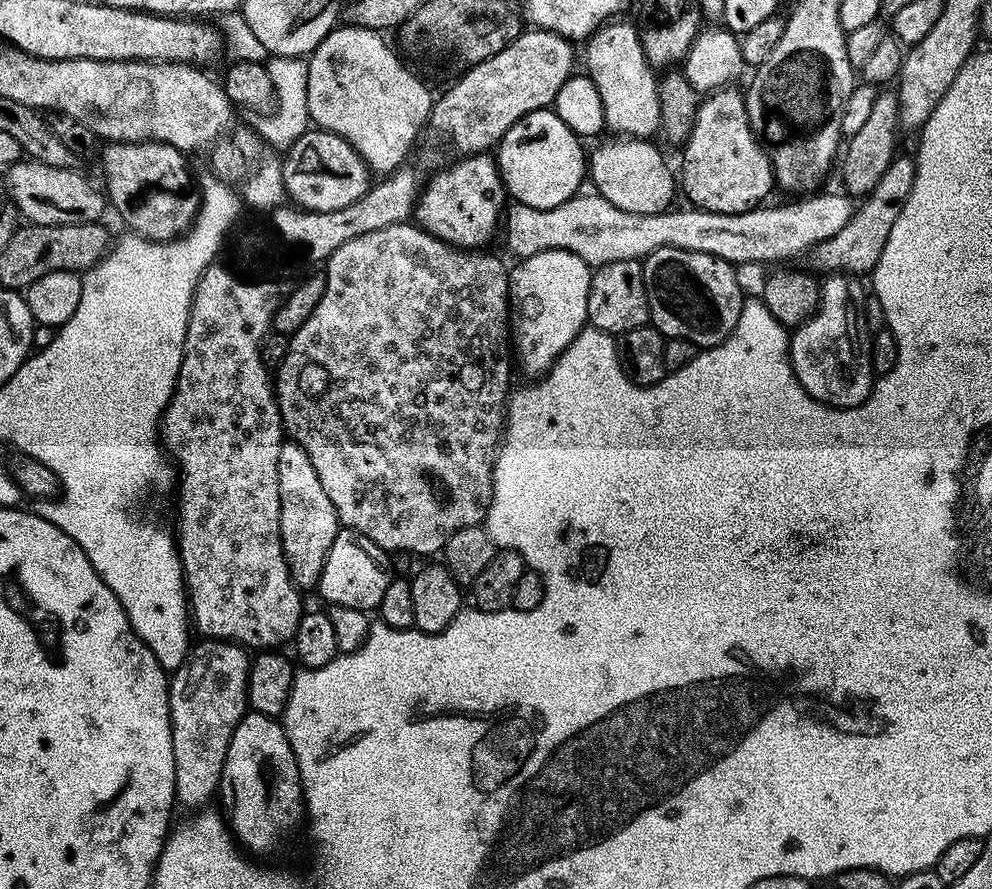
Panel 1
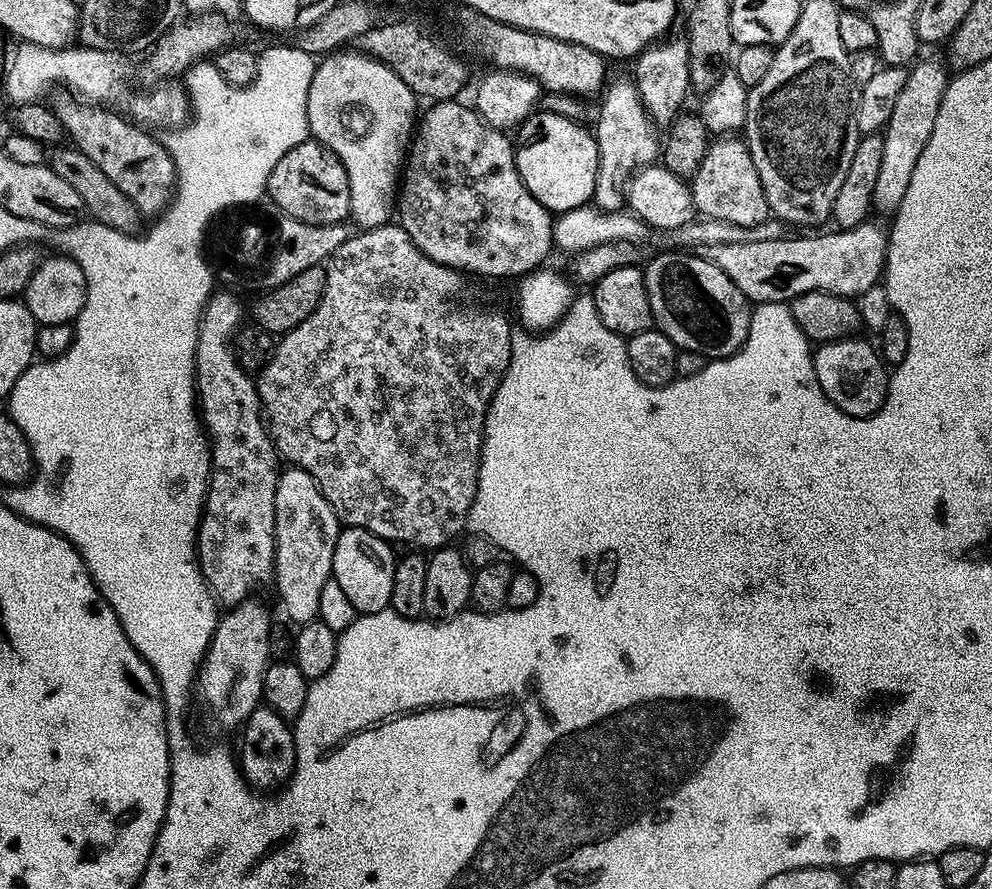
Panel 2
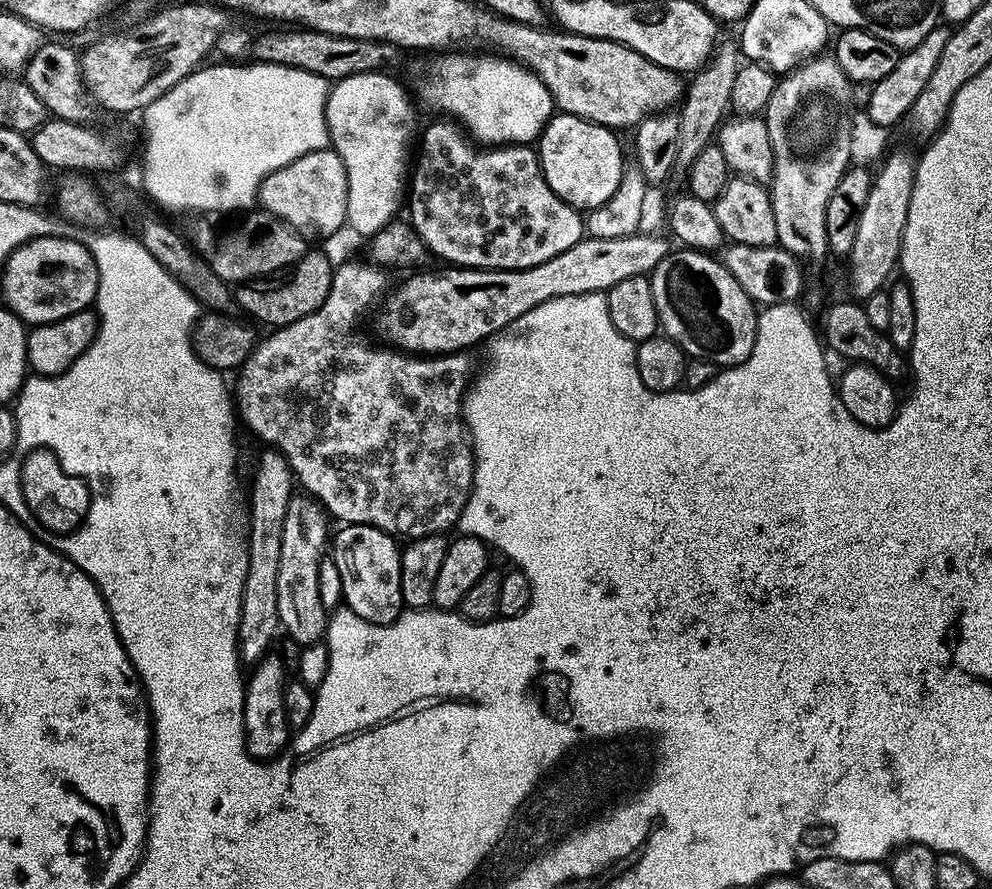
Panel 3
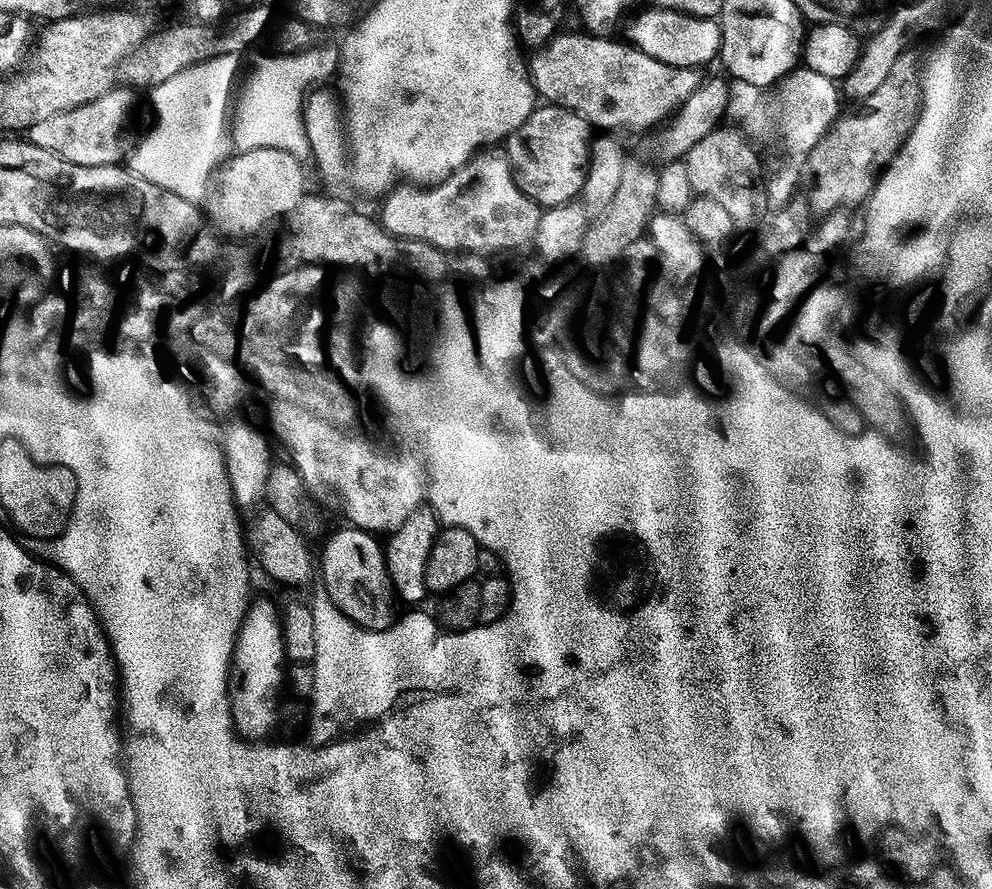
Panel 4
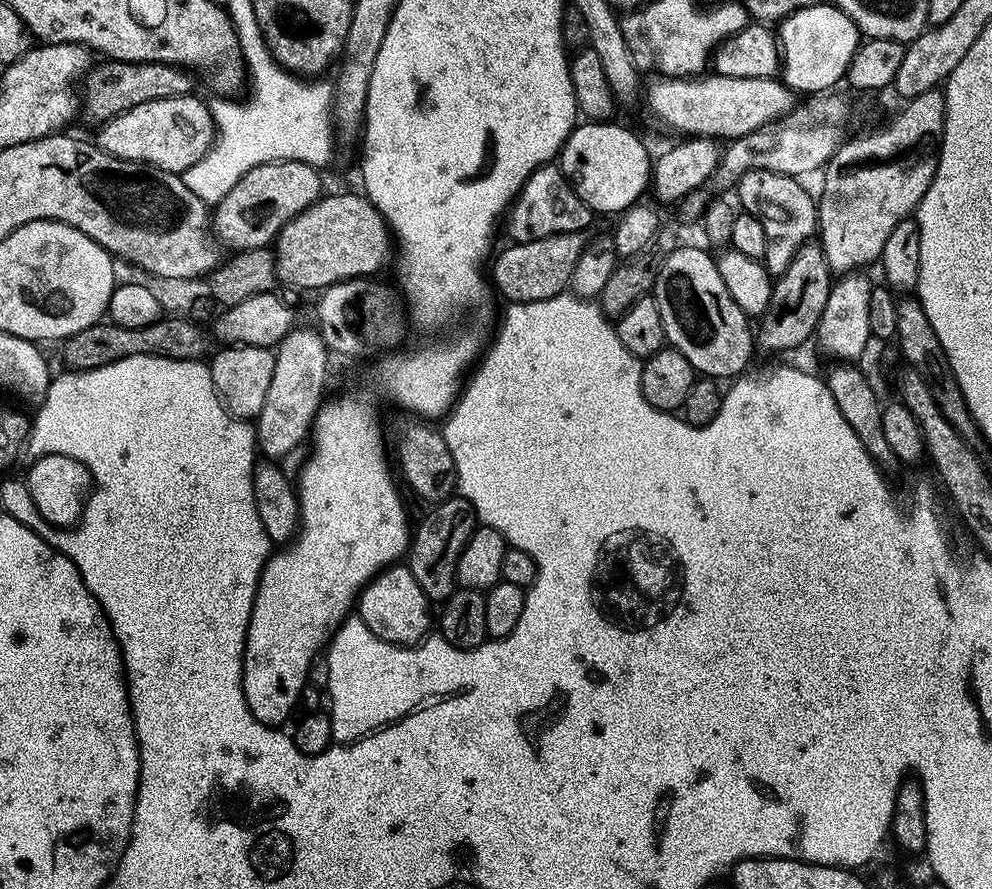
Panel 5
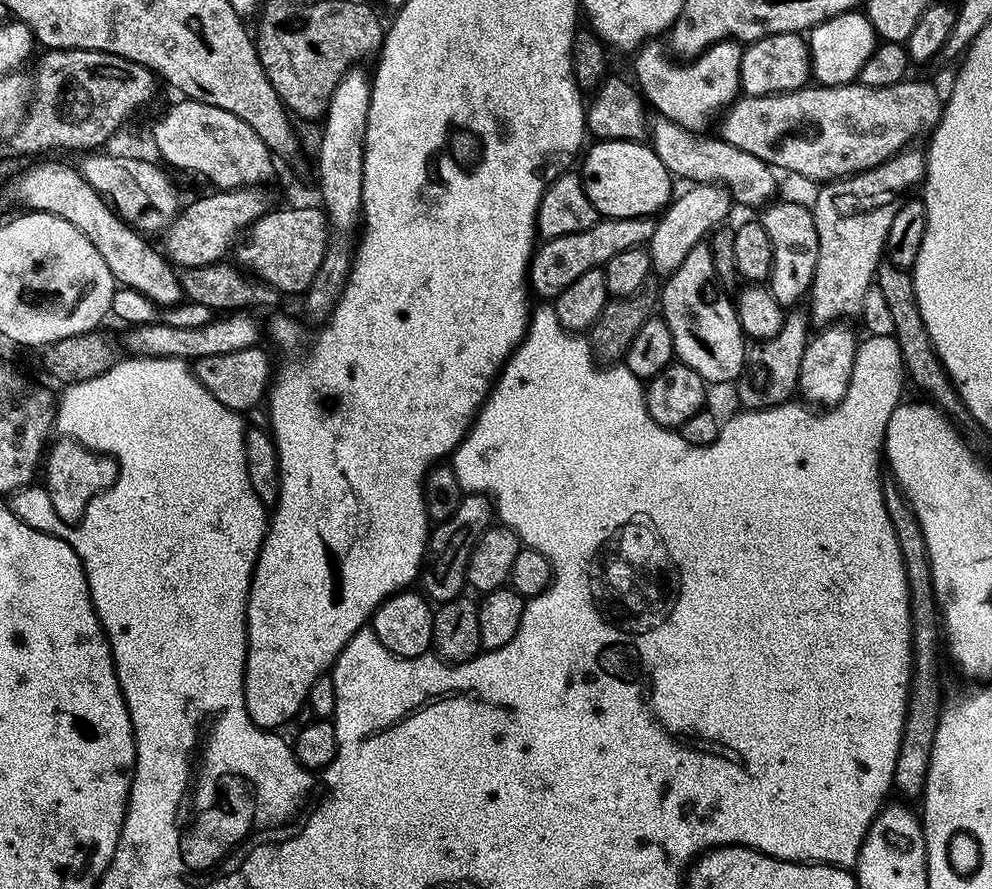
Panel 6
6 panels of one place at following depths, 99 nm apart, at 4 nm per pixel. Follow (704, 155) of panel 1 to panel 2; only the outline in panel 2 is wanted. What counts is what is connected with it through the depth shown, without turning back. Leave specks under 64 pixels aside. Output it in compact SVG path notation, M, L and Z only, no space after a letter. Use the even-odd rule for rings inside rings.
M724 134L709 143L702 166L698 166L690 178L692 206L701 217L730 222L746 229L755 228L769 219L768 203L747 143L735 138L735 135Z

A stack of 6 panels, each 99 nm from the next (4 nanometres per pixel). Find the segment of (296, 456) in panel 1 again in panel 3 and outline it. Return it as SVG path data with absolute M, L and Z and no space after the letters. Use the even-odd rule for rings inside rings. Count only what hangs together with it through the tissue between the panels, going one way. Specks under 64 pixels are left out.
M296 494L293 495L292 500L289 501L286 506L286 520L282 526L282 558L278 558L278 618L280 619L280 627L286 633L290 639L296 643L296 646L303 646L306 644L318 644L325 639L326 629L328 627L328 618L330 615L329 609L324 608L322 604L321 595L318 594L318 574L319 564L322 563L326 557L326 549L330 544L330 532L328 536L328 523L330 523L329 517L326 515L319 500L307 495L307 494Z

